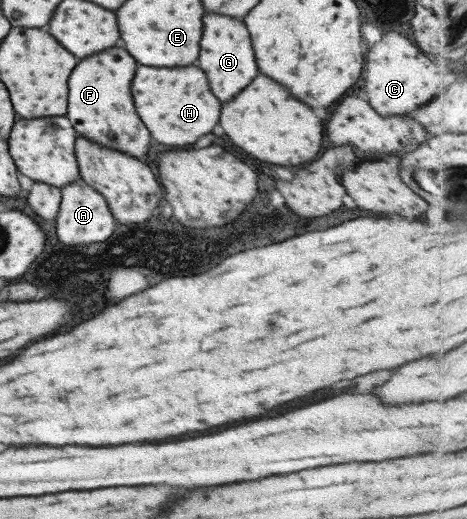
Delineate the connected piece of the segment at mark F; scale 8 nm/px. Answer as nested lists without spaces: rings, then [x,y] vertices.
[[[116,46],[94,55],[96,57],[80,61],[68,77],[66,119],[80,137],[141,160],[142,155],[148,151],[150,135],[140,123],[130,97],[130,81],[136,63],[124,49]]]

